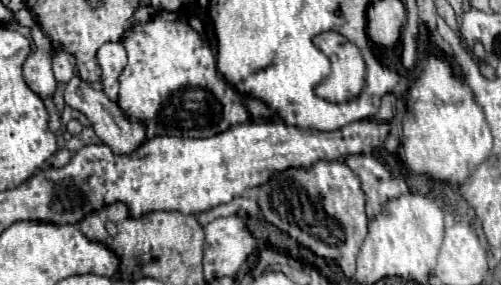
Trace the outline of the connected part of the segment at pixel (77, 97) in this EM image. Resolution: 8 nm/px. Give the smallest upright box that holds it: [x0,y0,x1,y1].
[64,76,146,154]

